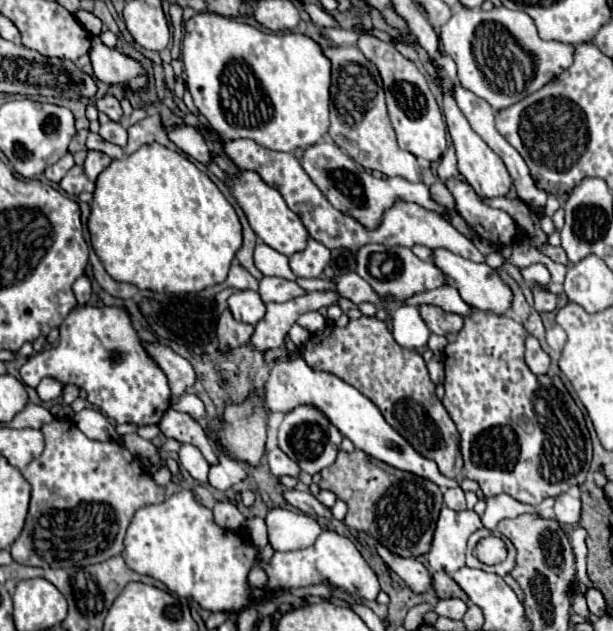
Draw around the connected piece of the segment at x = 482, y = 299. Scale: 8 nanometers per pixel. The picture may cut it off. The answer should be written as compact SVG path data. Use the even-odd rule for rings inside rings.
M431 249L431 259L433 263L443 271L447 285L455 287L461 295L461 299L475 307L475 309L483 309L483 311L493 311L493 313L505 313L511 309L511 289L499 279L497 271L491 269L485 263L473 263L469 259L463 259L447 249Z

